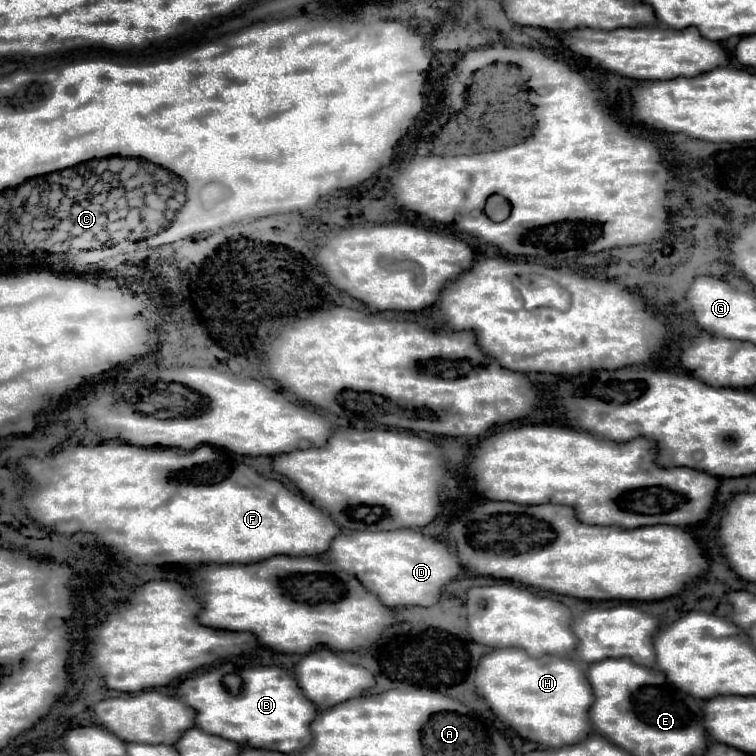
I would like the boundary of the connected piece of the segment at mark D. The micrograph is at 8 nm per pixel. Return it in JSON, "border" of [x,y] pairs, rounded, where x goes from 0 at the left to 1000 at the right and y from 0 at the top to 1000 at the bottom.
{"border":[[[549,701],[517,704],[454,704],[433,730],[433,741],[448,754],[475,765],[483,778],[504,791],[515,804],[525,802],[573,802],[583,794],[583,783],[610,759],[610,746],[591,720],[573,714]]]}

